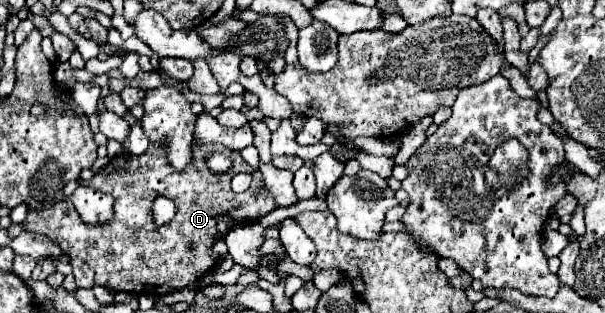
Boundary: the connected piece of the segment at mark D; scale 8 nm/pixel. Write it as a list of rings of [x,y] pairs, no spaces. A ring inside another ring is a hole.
[[[151,142],[149,150],[141,156],[119,154],[91,178],[91,188],[115,198],[109,222],[95,226],[85,224],[75,206],[69,200],[63,200],[45,210],[29,212],[25,228],[49,236],[49,240],[57,242],[69,258],[87,262],[95,272],[95,284],[111,292],[133,292],[141,286],[149,296],[163,296],[181,290],[217,264],[217,258],[209,252],[213,242],[223,240],[237,224],[255,222],[277,208],[263,186],[261,174],[253,172],[239,152],[227,150],[221,144],[207,144],[197,150],[193,148],[193,156],[195,162],[181,172],[169,166],[163,148],[157,142]],[[211,152],[229,154],[229,158],[233,158],[233,170],[229,170],[229,174],[213,174],[205,162]],[[239,172],[253,174],[253,182],[247,192],[235,194],[231,190],[231,178]],[[157,196],[167,196],[177,206],[175,218],[165,226],[157,226],[151,216],[151,200]]]

